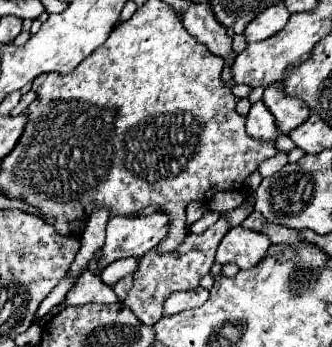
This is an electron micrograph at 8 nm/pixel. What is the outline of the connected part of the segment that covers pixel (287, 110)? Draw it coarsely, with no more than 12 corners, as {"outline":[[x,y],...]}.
{"outline":[[266,87],[262,101],[278,131],[300,127],[310,109],[300,99]]}

